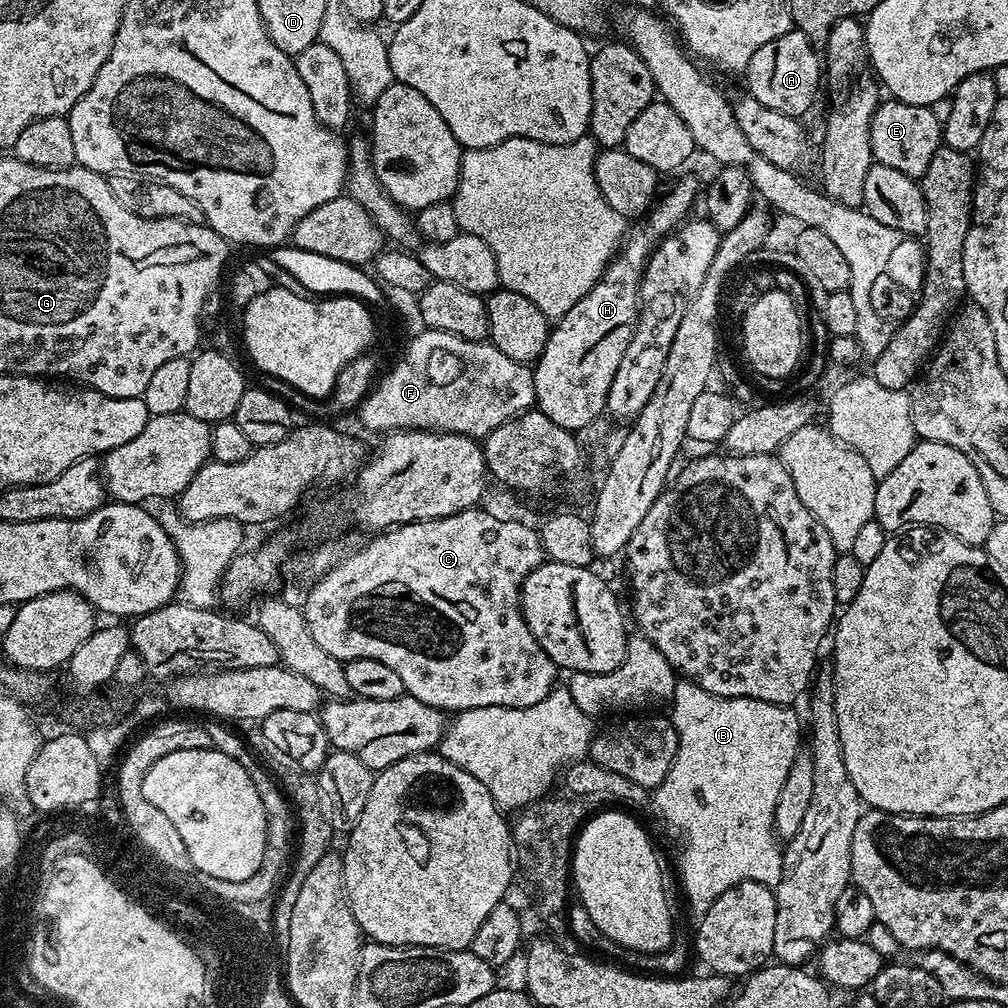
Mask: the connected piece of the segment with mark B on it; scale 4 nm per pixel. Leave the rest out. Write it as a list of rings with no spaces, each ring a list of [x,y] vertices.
[[[677,679],[676,689],[670,701],[670,719],[678,734],[678,750],[666,778],[654,789],[654,804],[656,800],[656,812],[673,828],[680,832],[685,840],[684,849],[680,852],[680,884],[684,887],[684,896],[688,899],[690,907],[696,914],[702,914],[710,910],[710,906],[730,886],[738,886],[738,882],[753,880],[769,886],[775,886],[782,878],[782,866],[784,854],[778,843],[776,829],[772,827],[774,822],[774,806],[778,806],[778,794],[782,791],[782,782],[786,782],[786,774],[790,774],[790,766],[794,766],[794,758],[802,752],[802,720],[796,717],[796,708],[786,704],[771,704],[770,702],[758,702],[754,698],[722,698],[702,690],[692,680]]]

